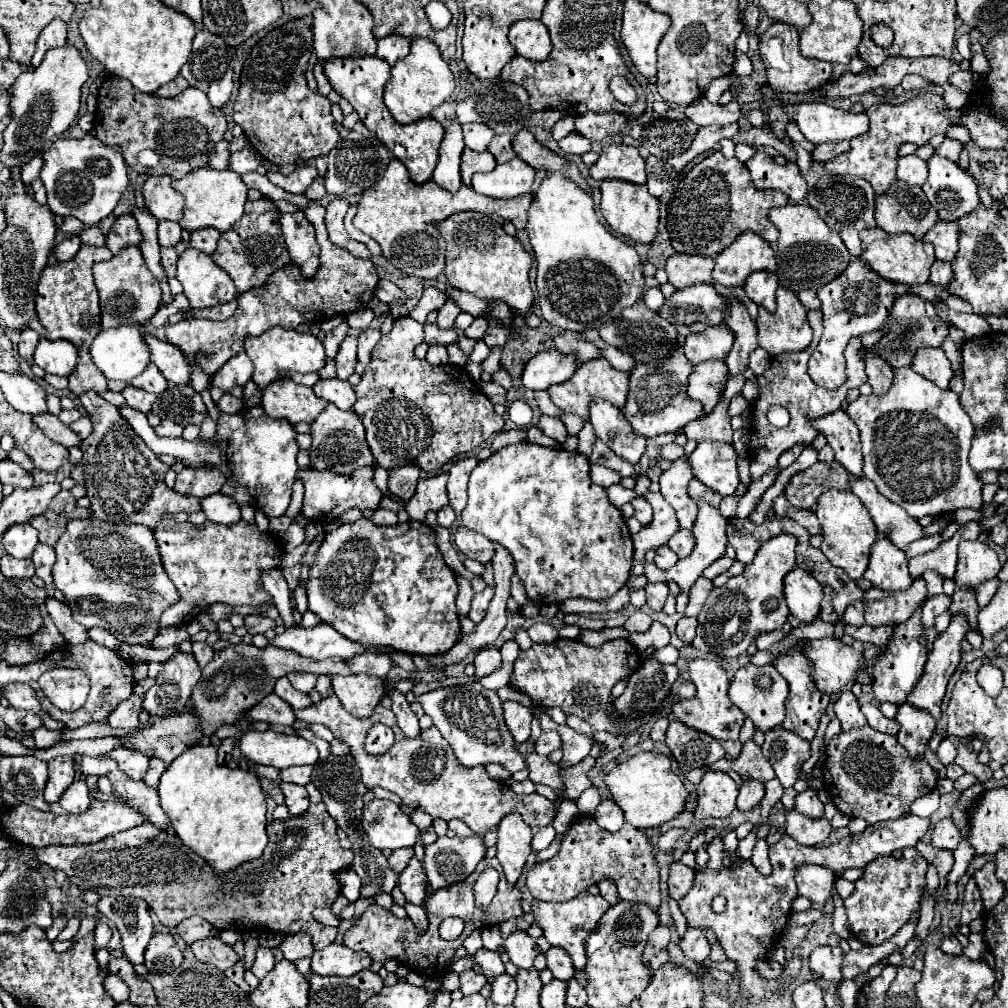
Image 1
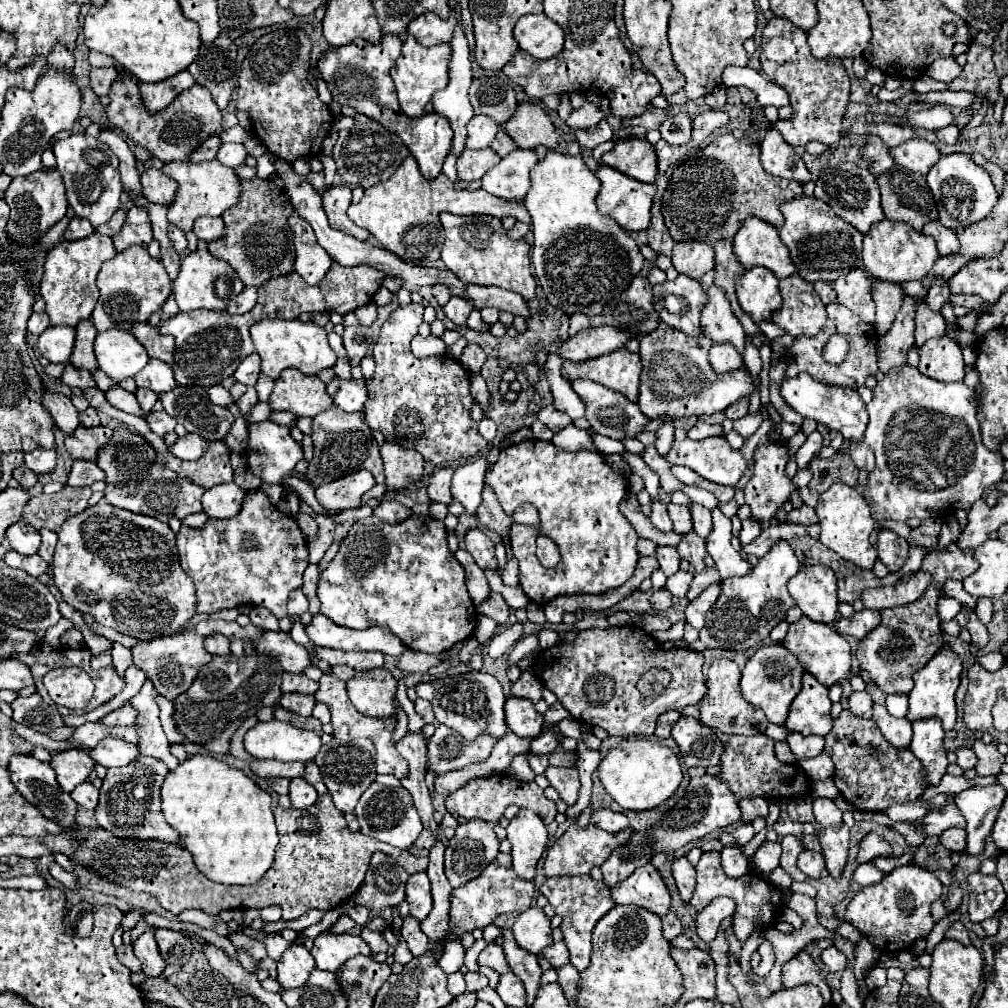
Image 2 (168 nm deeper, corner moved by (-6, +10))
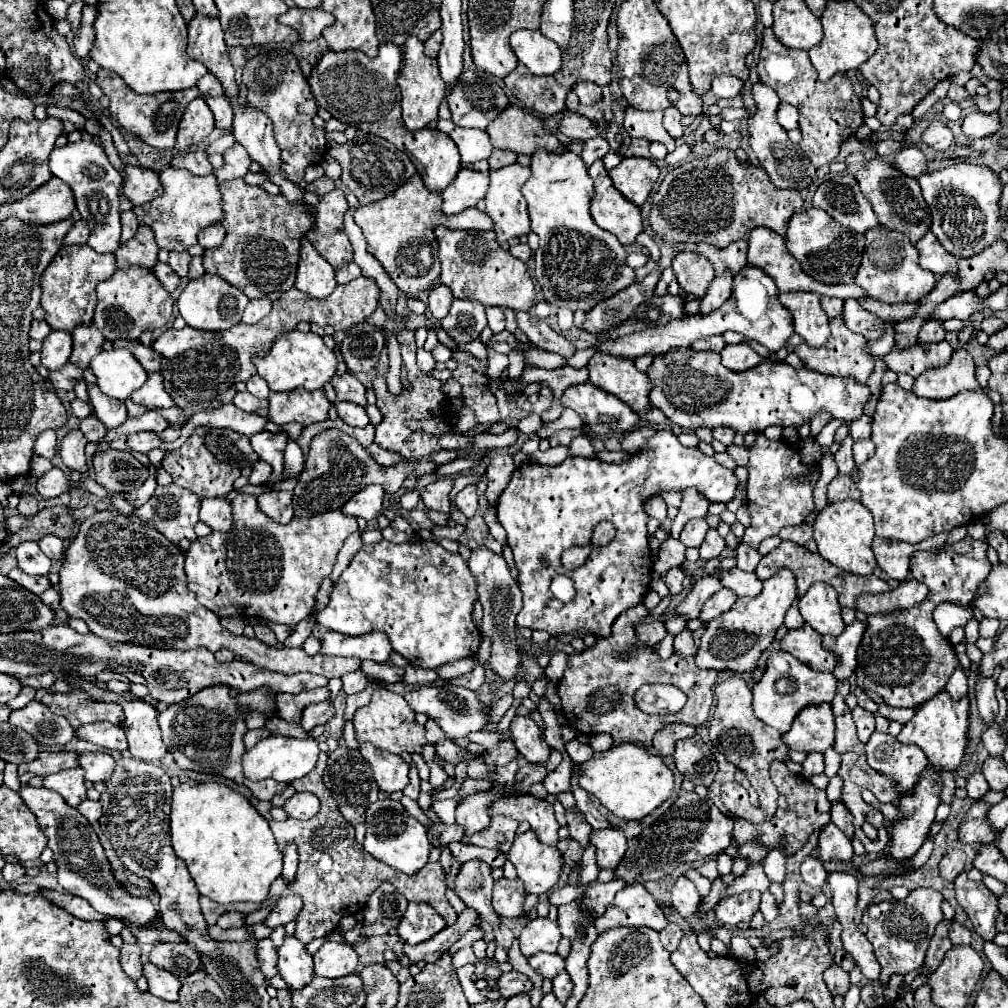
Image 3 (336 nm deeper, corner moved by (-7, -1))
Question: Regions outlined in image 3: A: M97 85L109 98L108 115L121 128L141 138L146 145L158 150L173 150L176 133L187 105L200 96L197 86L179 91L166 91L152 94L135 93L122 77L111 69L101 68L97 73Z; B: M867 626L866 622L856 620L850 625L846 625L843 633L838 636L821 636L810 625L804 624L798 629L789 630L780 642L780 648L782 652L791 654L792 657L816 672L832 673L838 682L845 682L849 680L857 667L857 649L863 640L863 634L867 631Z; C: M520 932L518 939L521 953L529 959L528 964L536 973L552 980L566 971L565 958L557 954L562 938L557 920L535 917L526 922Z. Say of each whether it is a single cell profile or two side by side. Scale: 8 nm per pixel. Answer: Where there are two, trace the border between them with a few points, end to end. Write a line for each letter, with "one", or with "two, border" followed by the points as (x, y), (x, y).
A: one
B: two, border (822, 636), (821, 644), (838, 659), (832, 670), (833, 673)
C: two, border (556, 952), (541, 951), (528, 958)

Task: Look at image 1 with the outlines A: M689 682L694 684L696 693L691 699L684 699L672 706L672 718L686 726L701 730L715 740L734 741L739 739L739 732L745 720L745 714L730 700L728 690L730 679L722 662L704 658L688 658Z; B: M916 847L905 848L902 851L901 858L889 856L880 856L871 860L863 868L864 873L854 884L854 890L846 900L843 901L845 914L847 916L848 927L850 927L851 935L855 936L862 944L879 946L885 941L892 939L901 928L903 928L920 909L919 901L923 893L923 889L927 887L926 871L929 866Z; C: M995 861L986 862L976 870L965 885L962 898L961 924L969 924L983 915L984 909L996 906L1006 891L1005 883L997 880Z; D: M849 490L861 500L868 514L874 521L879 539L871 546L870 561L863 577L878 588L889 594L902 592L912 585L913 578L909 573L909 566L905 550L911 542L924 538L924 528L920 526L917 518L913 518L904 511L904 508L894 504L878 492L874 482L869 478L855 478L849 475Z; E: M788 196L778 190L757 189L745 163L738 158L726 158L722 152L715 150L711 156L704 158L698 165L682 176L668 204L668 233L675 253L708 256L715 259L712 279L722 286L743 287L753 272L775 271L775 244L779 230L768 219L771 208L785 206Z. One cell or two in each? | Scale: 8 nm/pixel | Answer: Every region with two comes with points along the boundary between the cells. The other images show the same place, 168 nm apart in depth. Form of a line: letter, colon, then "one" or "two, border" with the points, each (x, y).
A: one
B: one
C: two, border (973, 878), (980, 893), (985, 908)
D: two, border (880, 536), (885, 536), (904, 551)
E: two, border (773, 248), (760, 235), (746, 230), (732, 243), (722, 249), (715, 258)

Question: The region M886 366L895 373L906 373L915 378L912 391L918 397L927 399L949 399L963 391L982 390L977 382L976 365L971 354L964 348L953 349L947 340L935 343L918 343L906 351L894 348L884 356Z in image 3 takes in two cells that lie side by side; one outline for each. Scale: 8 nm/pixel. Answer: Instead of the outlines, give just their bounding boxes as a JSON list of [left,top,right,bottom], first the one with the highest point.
[[884,340,954,377],[913,349,982,399]]

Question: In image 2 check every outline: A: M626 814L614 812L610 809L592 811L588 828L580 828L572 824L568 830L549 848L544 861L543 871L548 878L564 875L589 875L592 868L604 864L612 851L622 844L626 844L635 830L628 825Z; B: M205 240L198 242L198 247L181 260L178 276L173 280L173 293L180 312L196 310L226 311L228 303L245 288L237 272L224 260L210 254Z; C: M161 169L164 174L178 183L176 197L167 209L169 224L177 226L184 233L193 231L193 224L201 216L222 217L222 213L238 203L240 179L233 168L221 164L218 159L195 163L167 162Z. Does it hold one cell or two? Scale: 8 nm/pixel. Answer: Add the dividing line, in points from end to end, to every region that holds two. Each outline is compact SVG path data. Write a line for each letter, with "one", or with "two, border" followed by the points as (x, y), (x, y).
A: two, border (590, 824), (597, 825), (609, 833), (617, 833), (628, 827)
B: one
C: one

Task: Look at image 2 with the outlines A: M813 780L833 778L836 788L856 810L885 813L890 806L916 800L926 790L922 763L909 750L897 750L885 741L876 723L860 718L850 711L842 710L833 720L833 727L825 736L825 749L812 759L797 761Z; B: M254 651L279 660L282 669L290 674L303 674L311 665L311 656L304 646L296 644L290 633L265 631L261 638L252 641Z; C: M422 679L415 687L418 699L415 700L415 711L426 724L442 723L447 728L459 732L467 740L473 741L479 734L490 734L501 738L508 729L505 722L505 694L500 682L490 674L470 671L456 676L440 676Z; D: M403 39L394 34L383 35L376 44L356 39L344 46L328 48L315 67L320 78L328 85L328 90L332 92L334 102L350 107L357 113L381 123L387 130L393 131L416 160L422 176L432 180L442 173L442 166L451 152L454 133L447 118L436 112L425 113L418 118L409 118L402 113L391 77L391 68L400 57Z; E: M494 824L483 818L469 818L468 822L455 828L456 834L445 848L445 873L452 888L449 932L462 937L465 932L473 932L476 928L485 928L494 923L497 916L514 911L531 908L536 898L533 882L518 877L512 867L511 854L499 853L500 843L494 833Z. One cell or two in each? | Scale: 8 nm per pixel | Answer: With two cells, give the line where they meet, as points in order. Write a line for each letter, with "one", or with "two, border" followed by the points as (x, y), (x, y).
A: two, border (825, 749), (832, 761), (834, 768), (833, 777)
B: one
C: two, border (418, 698), (425, 699), (429, 703), (437, 722)
D: one
E: two, border (499, 853), (480, 874), (455, 889)

